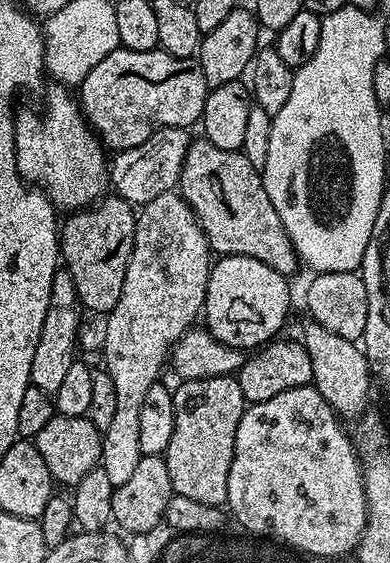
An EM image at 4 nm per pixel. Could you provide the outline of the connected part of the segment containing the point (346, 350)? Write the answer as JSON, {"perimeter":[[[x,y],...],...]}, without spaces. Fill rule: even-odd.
{"perimeter":[[[312,320],[306,323],[301,341],[303,347],[309,352],[313,369],[312,385],[315,390],[321,392],[321,396],[325,397],[326,402],[340,417],[360,419],[368,411],[367,402],[371,386],[373,390],[373,379],[368,368],[366,354],[356,341],[333,334]]]}

